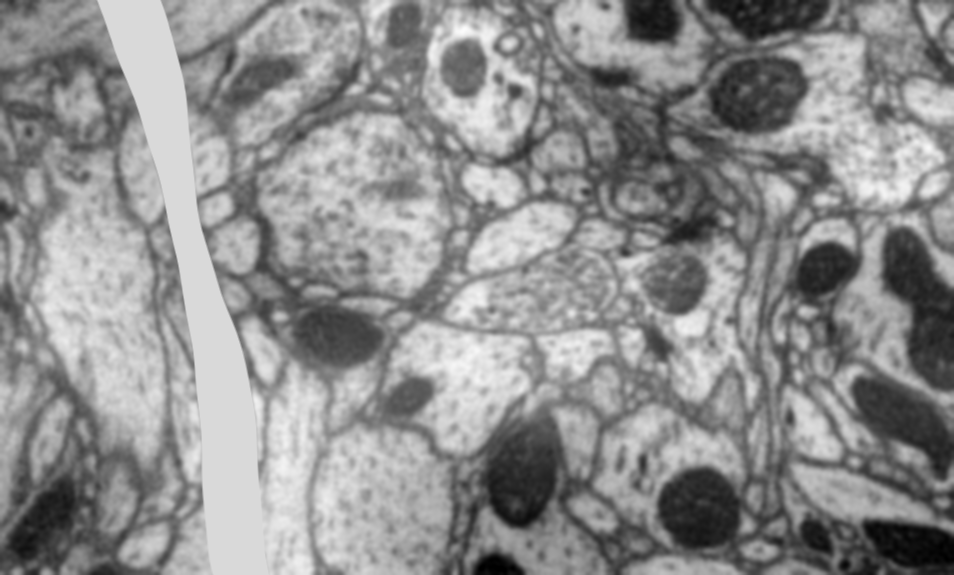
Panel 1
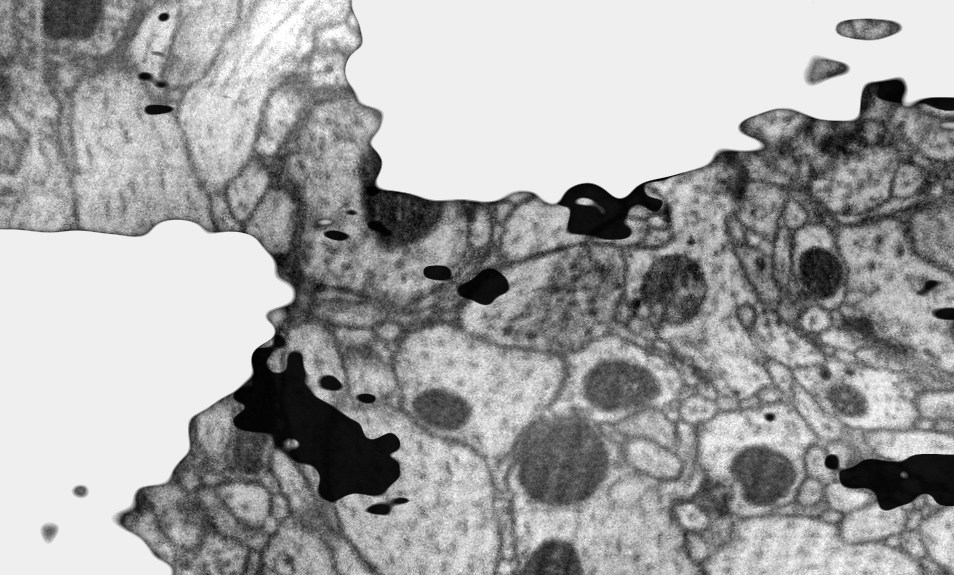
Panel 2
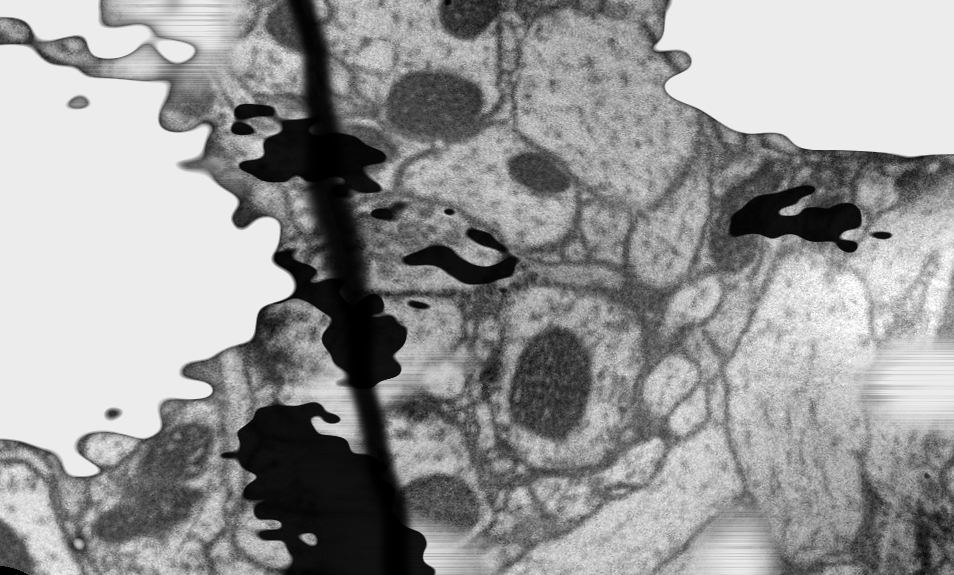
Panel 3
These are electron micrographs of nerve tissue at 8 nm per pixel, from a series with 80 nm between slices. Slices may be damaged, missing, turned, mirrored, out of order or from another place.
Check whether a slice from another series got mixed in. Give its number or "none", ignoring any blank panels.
none

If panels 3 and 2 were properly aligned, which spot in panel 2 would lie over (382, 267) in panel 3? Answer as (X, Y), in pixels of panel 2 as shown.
(579, 268)

